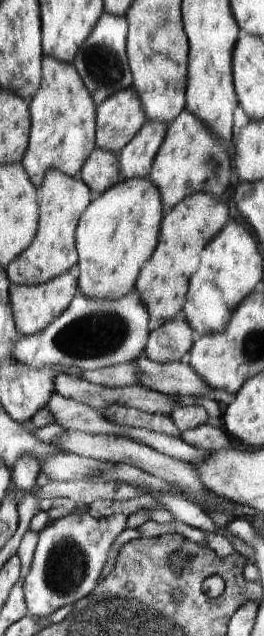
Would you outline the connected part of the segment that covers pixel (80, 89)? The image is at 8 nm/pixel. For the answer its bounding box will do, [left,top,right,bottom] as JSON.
[21,55,97,190]

